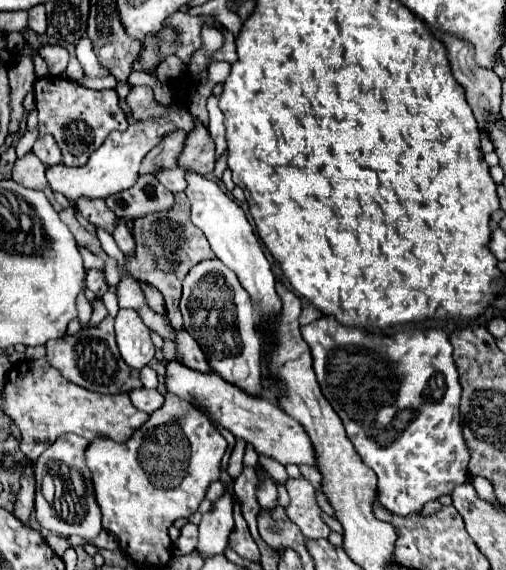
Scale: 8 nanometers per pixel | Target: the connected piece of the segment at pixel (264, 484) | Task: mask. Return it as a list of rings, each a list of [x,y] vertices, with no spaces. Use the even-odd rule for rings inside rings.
[[[271,476],[257,482],[257,504],[261,510],[273,510],[277,506],[277,484]]]

